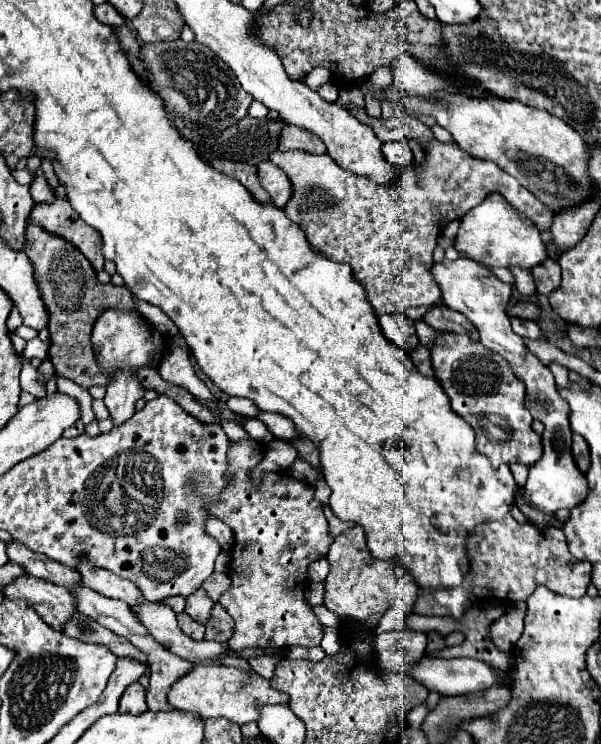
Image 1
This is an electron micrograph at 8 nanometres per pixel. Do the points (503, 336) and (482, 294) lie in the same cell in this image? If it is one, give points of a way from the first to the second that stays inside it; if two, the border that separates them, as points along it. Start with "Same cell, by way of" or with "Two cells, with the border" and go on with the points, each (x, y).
Same cell, by way of (501, 336), (484, 317)

